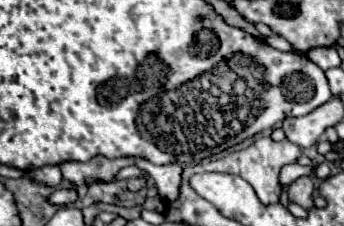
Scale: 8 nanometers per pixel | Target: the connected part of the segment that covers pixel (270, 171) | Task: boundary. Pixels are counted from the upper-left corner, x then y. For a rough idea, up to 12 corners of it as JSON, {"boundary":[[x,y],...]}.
{"boundary":[[258,138],[210,164],[208,172],[236,174],[262,204],[280,202],[280,168],[302,148],[290,140]]}

